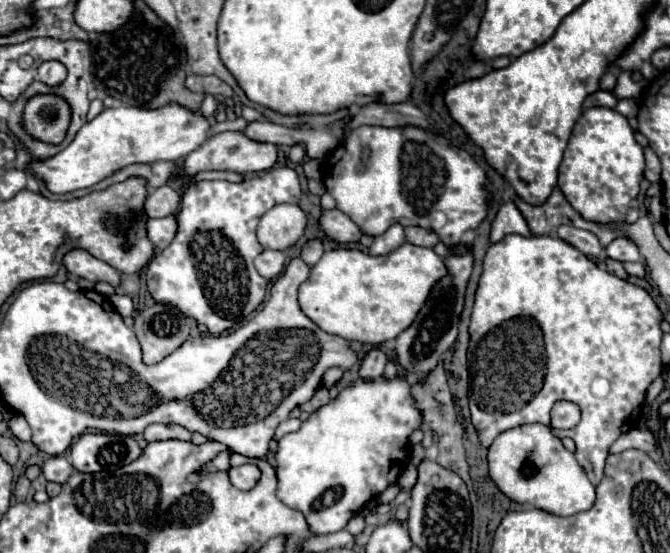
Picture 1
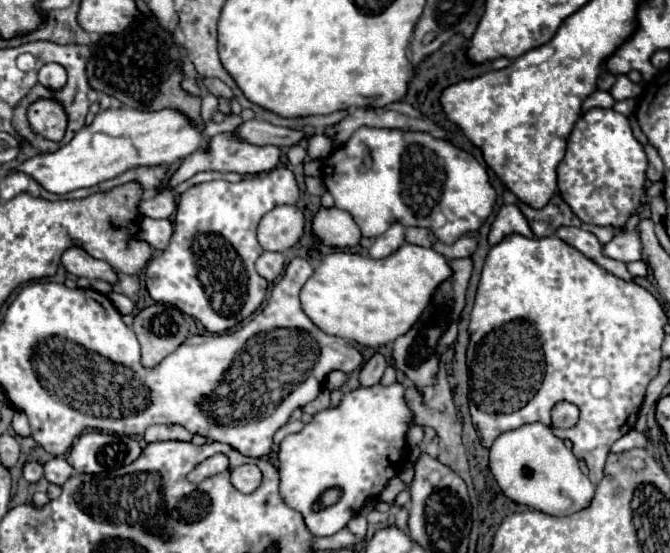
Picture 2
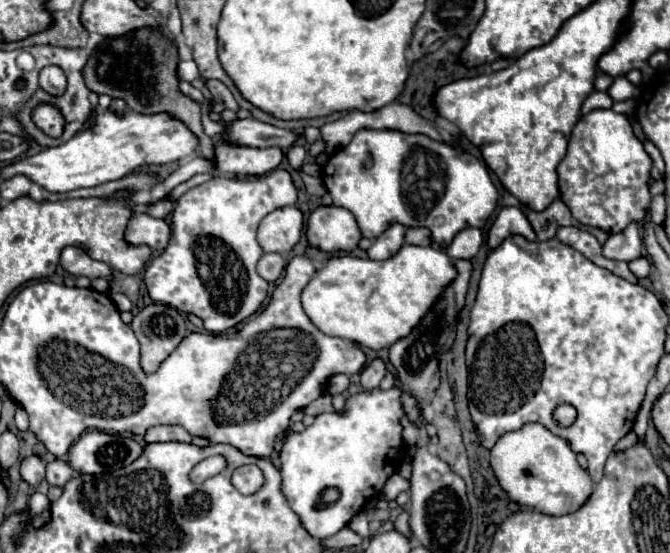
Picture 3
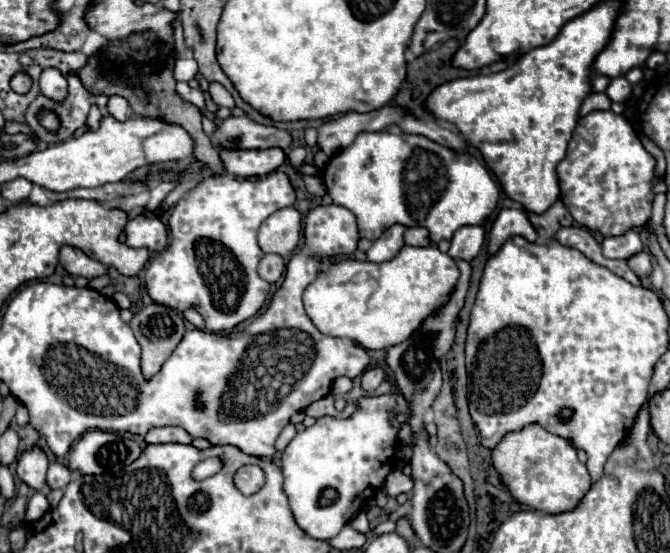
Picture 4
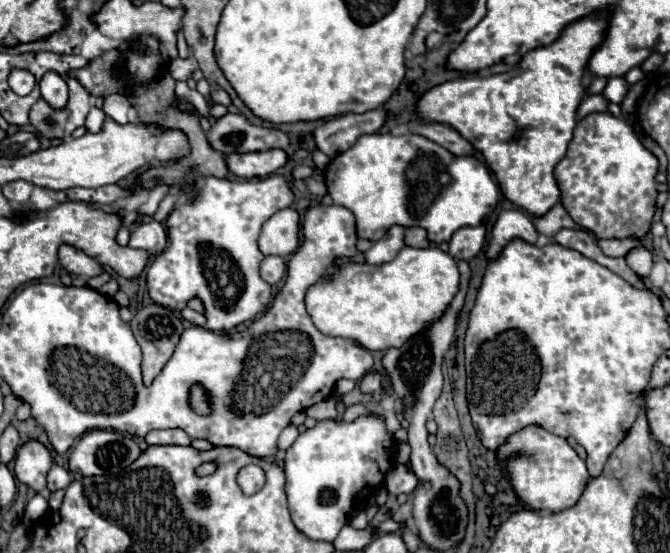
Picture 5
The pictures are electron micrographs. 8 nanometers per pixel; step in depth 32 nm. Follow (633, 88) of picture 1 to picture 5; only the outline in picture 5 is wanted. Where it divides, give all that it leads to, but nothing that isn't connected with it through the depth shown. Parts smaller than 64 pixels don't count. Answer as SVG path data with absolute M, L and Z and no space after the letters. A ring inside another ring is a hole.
M610 78L606 88L604 88L604 96L610 100L610 102L616 102L620 104L620 100L624 100L624 92L628 92L628 82L624 78Z

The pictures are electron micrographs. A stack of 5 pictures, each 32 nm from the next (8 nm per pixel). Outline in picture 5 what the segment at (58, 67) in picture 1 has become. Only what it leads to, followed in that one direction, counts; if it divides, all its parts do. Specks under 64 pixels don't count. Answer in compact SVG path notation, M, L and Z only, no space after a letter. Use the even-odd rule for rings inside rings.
M46 72L40 78L40 90L42 90L42 98L48 100L54 108L64 108L68 102L68 86L64 82L64 78L56 72Z

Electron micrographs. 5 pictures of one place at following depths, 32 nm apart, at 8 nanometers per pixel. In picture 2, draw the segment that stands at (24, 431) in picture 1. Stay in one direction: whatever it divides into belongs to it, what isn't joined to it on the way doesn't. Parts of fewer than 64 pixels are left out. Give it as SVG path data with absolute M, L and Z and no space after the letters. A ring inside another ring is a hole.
M16 412L16 414L14 414L14 418L12 418L12 428L14 428L14 432L16 432L18 436L22 436L22 438L28 438L28 436L30 436L30 426L28 426L28 420L26 420L26 416L24 416L22 412Z

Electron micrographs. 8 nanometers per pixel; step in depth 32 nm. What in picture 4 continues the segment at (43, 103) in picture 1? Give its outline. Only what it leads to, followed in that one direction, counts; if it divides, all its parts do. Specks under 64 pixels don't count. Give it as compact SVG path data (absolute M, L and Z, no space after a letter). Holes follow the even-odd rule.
M42 110L42 112L38 114L38 122L40 122L48 132L58 132L58 128L60 128L60 120L58 120L58 116L56 116L52 110Z

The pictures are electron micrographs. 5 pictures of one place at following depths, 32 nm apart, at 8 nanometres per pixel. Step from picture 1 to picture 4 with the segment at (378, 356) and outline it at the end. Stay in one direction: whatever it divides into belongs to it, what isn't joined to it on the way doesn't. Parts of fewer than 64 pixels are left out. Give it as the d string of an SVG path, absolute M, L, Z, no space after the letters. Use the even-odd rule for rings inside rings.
M370 366L370 368L366 368L364 374L362 374L362 388L366 392L374 392L380 386L380 382L384 380L384 376L386 376L386 372L384 372L382 366Z

